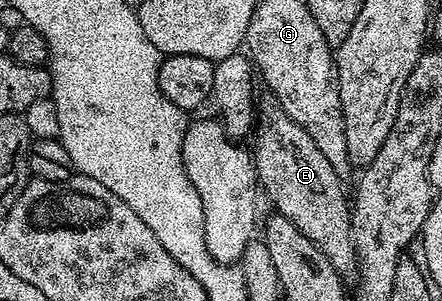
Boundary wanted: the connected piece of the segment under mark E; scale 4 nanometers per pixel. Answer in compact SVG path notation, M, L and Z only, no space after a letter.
M265 97L256 105L258 142L252 145L254 170L258 172L261 192L270 196L277 213L284 215L288 223L300 227L300 231L324 251L338 274L344 279L353 278L358 271L358 256L350 226L352 205L348 193L342 190L344 181L336 175L304 128L288 117L274 97Z

